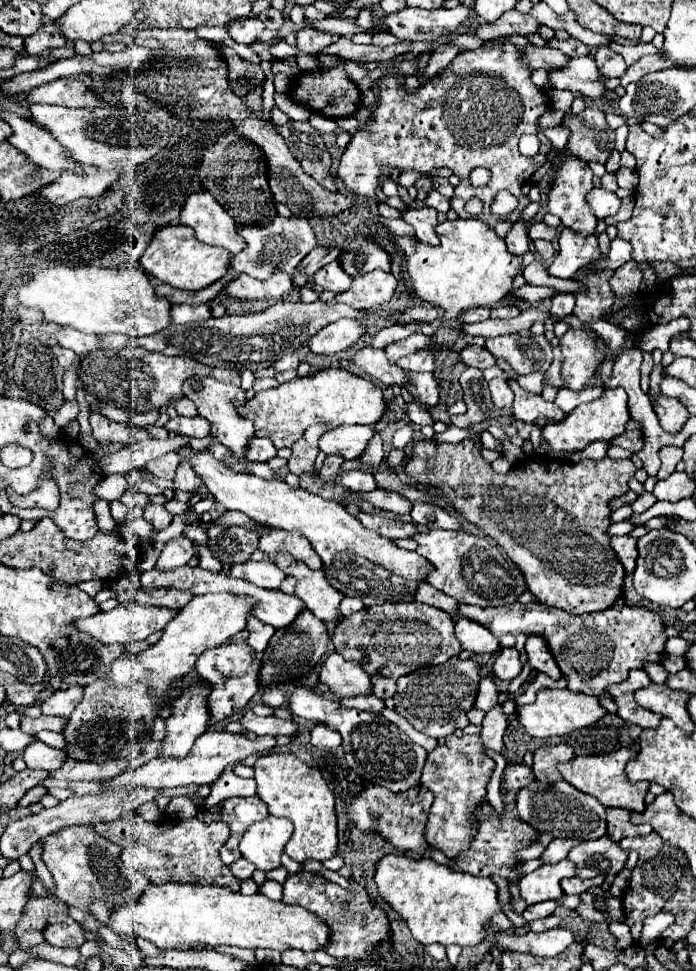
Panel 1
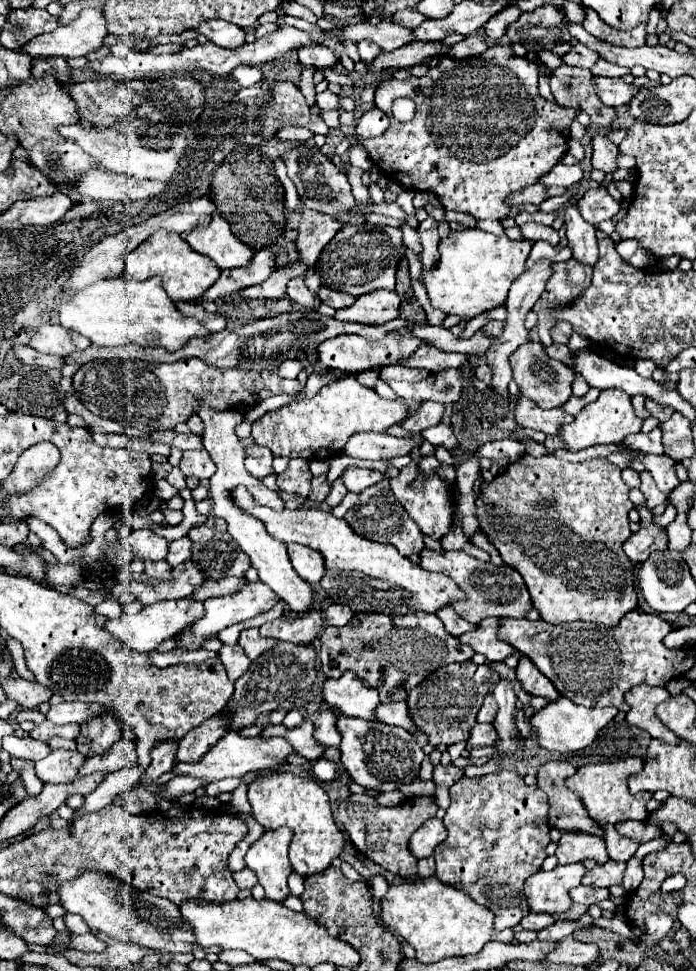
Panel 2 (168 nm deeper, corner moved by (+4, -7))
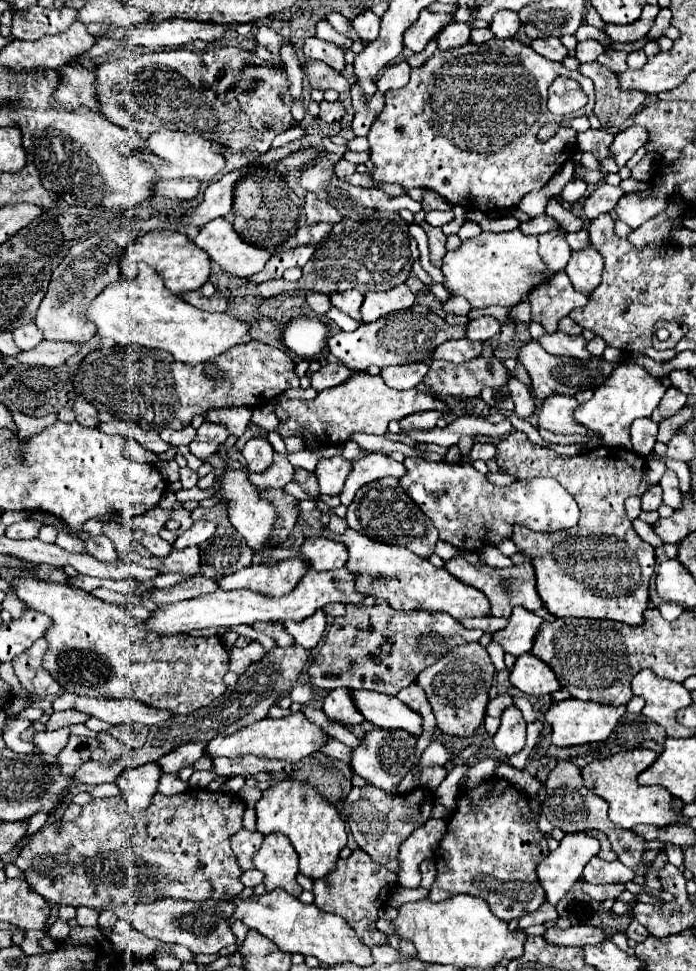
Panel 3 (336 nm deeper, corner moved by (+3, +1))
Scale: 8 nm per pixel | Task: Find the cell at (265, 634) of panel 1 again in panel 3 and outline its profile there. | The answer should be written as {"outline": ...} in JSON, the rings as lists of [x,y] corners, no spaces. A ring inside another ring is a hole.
{"outline":[[[258,623],[254,625],[254,629],[258,629],[258,631],[264,631],[266,635],[270,635],[272,639],[276,639],[276,643],[278,643],[278,647],[290,647],[290,645],[294,645],[294,639],[292,639],[292,635],[288,635],[284,629],[280,629],[282,627],[282,623],[278,623],[278,627],[276,629],[272,629],[272,627],[266,627],[266,629],[260,629],[258,627]]]}

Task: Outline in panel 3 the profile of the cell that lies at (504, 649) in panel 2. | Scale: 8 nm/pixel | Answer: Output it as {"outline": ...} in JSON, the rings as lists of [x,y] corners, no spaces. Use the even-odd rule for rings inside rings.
{"outline":[[[514,607],[512,615],[508,619],[508,627],[494,633],[492,641],[500,643],[506,653],[520,657],[522,653],[528,653],[532,649],[534,637],[542,623],[544,623],[544,619],[538,617],[536,613],[530,613],[524,607]]]}

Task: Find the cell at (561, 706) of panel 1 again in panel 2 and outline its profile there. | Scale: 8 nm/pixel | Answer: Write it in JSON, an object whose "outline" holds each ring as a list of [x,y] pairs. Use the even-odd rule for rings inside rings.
{"outline":[[[559,697],[551,703],[547,703],[541,711],[537,711],[529,723],[533,725],[535,733],[537,733],[537,743],[549,751],[559,751],[559,753],[571,753],[571,751],[579,751],[585,749],[587,745],[593,743],[593,739],[597,737],[597,733],[617,715],[615,707],[603,707],[603,709],[587,709],[583,705],[573,703],[571,699]]]}

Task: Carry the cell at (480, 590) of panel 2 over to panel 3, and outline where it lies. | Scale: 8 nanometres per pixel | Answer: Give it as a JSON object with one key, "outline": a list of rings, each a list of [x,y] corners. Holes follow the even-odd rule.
{"outline":[[[460,553],[458,557],[446,561],[446,569],[452,575],[456,575],[462,583],[468,583],[470,587],[480,589],[488,597],[490,611],[492,611],[494,617],[508,619],[516,605],[520,605],[520,607],[524,607],[528,611],[536,611],[536,609],[540,609],[544,605],[538,591],[536,591],[536,575],[534,575],[534,567],[530,563],[514,565],[514,567],[508,567],[508,569],[496,569],[496,567],[488,567],[488,565],[472,565]]]}

